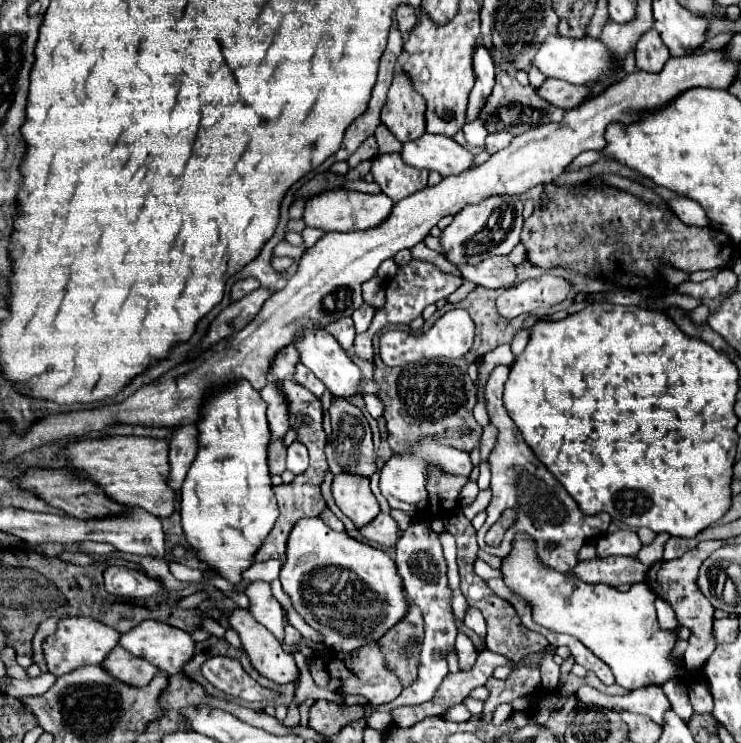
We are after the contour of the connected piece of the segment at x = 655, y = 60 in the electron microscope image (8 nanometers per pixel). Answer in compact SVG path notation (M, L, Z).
M651 28L647 30L641 38L639 44L635 46L635 60L637 68L643 72L661 72L663 64L671 58L667 52L667 46L663 44L661 36Z

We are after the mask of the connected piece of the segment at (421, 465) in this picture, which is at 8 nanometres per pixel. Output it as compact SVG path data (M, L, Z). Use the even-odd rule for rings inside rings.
M423 438L419 444L413 446L413 452L409 454L395 454L383 468L381 468L381 478L379 478L379 488L381 494L387 498L391 508L403 510L403 512L411 512L411 514L421 514L423 508L427 508L427 476L425 476L425 466L427 464L437 464L439 468L443 468L443 460L447 460L447 472L449 474L463 474L469 476L473 470L471 458L467 452L459 452L455 448L449 446L441 446L439 442L435 442L433 438Z

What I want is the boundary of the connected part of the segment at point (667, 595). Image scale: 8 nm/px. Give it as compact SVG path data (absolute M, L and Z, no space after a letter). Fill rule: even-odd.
M707 540L707 542L701 542L697 548L689 550L687 554L683 554L681 558L677 560L669 560L669 562L657 562L649 568L649 574L647 574L647 584L651 590L655 590L655 594L663 600L667 600L675 614L677 614L677 620L679 620L679 626L685 626L691 630L691 638L689 638L689 648L685 652L685 662L687 662L687 668L699 668L707 662L707 658L713 654L715 650L715 638L713 638L713 606L711 602L699 594L699 588L695 584L697 580L697 574L699 574L699 566L703 564L703 560L707 560L711 556L711 552L715 552L717 548L725 546L723 540Z

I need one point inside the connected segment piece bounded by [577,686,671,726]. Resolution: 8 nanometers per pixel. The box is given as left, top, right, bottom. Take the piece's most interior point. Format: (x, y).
(651, 702)

